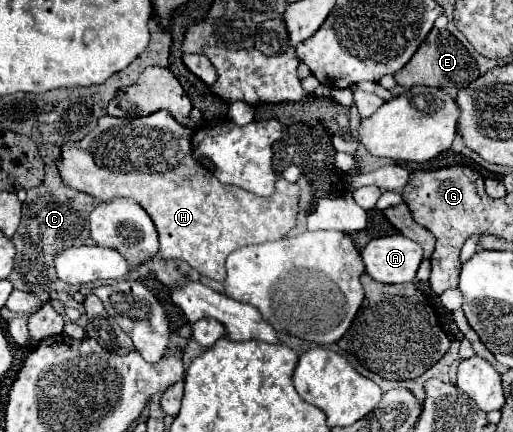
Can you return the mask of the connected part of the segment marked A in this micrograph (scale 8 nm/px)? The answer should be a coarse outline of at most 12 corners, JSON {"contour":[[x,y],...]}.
{"contour":[[404,235],[362,249],[366,273],[380,283],[416,277],[422,247]]}

